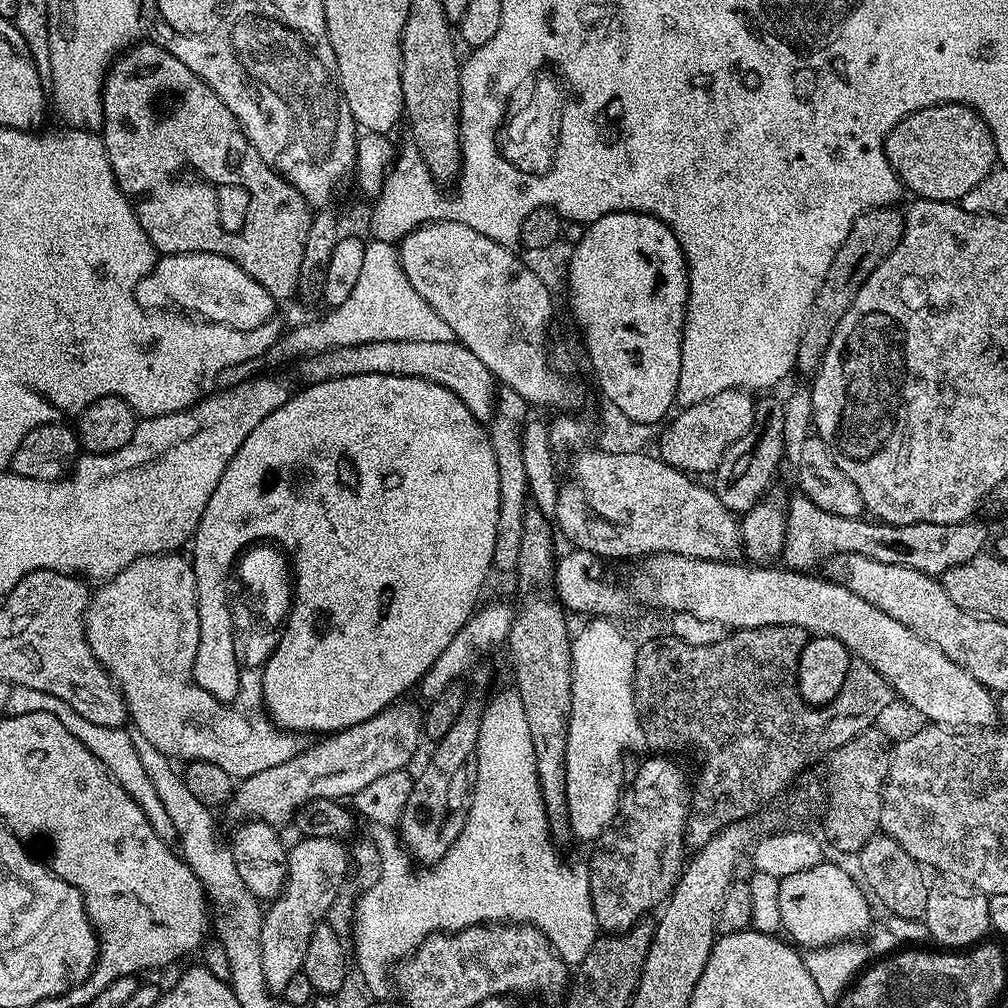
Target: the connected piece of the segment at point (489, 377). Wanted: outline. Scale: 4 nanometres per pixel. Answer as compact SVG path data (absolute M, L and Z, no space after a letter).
M386 339L384 342L366 342L358 346L342 346L341 348L329 347L327 350L317 351L307 358L301 359L300 376L308 384L317 384L323 380L334 378L350 378L358 374L394 374L402 377L426 378L427 381L438 382L446 386L452 393L458 394L466 408L483 424L491 423L495 412L495 399L498 384L490 370L470 351L464 344L453 339L450 342L419 342L409 339Z

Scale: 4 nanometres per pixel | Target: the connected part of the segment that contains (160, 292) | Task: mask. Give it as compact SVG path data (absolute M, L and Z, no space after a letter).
M213 252L161 255L154 267L138 282L136 300L145 310L171 306L181 313L215 324L225 324L234 330L254 330L254 326L262 326L273 319L278 308L278 302L266 286L250 278L250 274L246 274L246 270L239 268L230 258Z

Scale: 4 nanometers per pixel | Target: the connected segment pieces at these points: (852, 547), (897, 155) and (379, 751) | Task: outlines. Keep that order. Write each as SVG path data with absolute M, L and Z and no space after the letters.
M807 498L792 500L788 506L788 524L784 539L783 563L797 572L811 573L823 560L831 561L837 556L865 556L878 562L906 566L910 570L918 570L927 576L943 577L946 570L954 566L968 564L974 557L985 551L984 543L988 540L988 528L979 524L979 519L969 518L960 524L935 524L934 522L918 522L917 524L886 524L873 522L871 519L835 516Z
M935 104L929 108L923 108L910 113L890 134L884 139L885 158L896 171L901 185L913 193L913 197L921 200L951 200L958 202L966 194L966 190L974 190L982 178L991 174L997 167L996 147L992 131L988 123L980 116L975 108L969 108L966 104Z
M397 702L391 708L385 708L374 718L362 722L358 726L329 735L322 744L313 743L305 748L304 753L290 762L282 762L282 766L270 766L270 770L262 770L262 774L243 777L235 789L230 801L230 809L236 816L244 816L245 821L261 820L273 826L281 826L293 819L299 808L311 804L314 800L347 801L370 782L387 781L387 776L400 772L412 760L412 755L420 748L422 741L422 712L412 704Z

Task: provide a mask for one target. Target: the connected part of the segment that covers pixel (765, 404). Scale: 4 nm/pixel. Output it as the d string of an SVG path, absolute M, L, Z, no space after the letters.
M772 394L765 396L768 396L765 400L757 399L755 401L756 420L750 426L750 430L746 434L742 434L742 438L738 438L738 442L734 442L728 447L726 454L720 460L720 464L716 467L714 473L714 479L716 479L714 491L716 496L722 502L722 506L726 506L730 511L737 514L749 512L773 487L772 471L779 466L780 459L785 459L786 456L784 451L784 401L780 398L775 400Z

